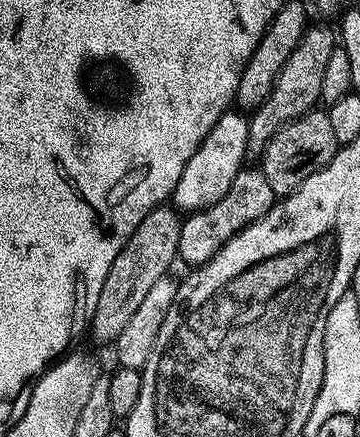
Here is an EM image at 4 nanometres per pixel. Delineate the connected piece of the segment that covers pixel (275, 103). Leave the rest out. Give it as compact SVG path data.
M311 25L306 35L300 40L296 52L288 58L288 64L280 72L268 100L258 106L249 117L247 155L260 156L266 151L266 144L276 136L278 132L290 122L303 118L311 110L319 105L322 93L320 84L324 81L324 71L328 65L328 59L336 48L336 34L326 26Z

